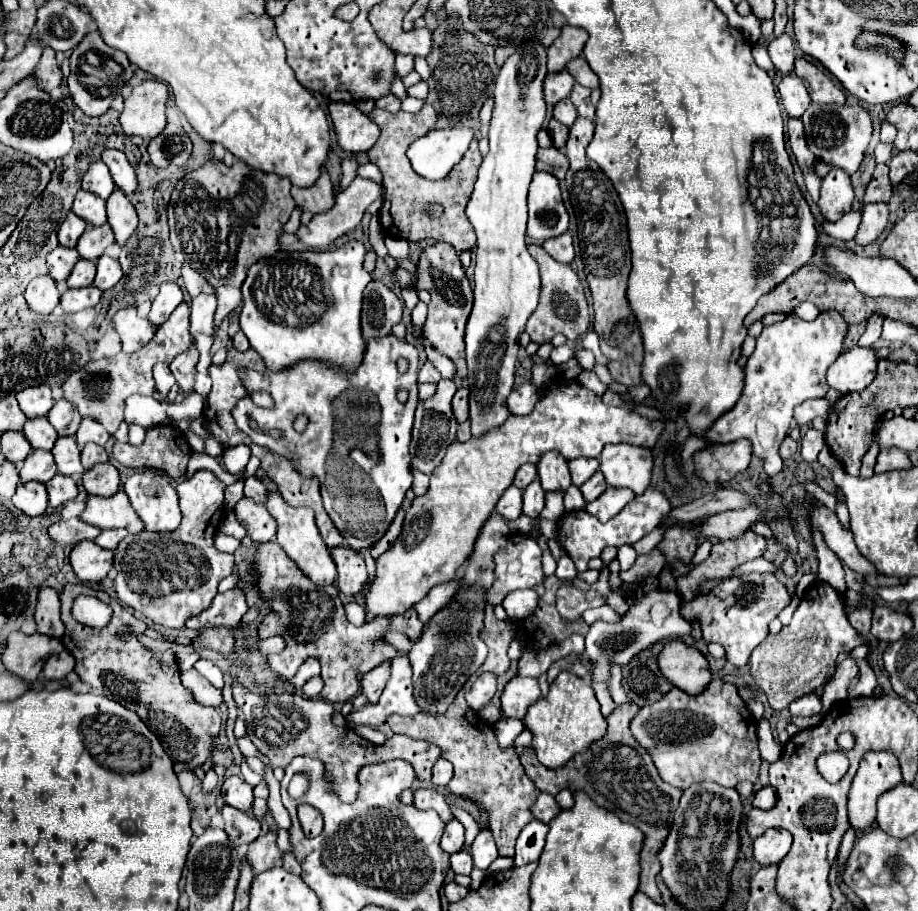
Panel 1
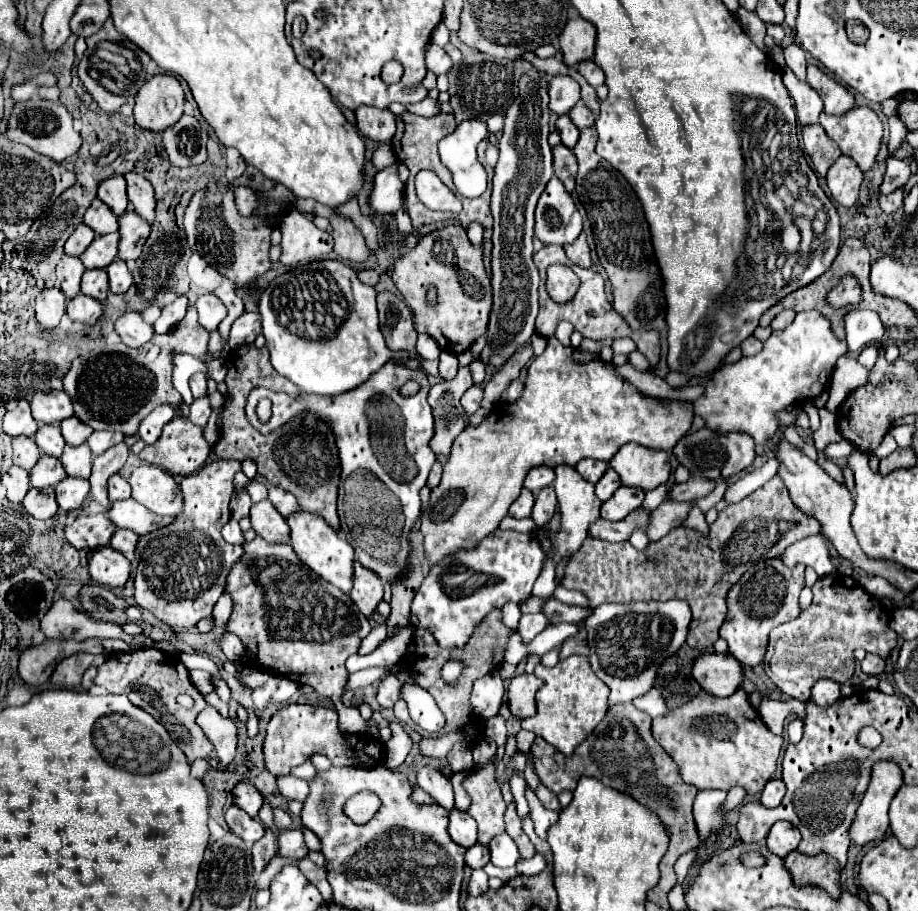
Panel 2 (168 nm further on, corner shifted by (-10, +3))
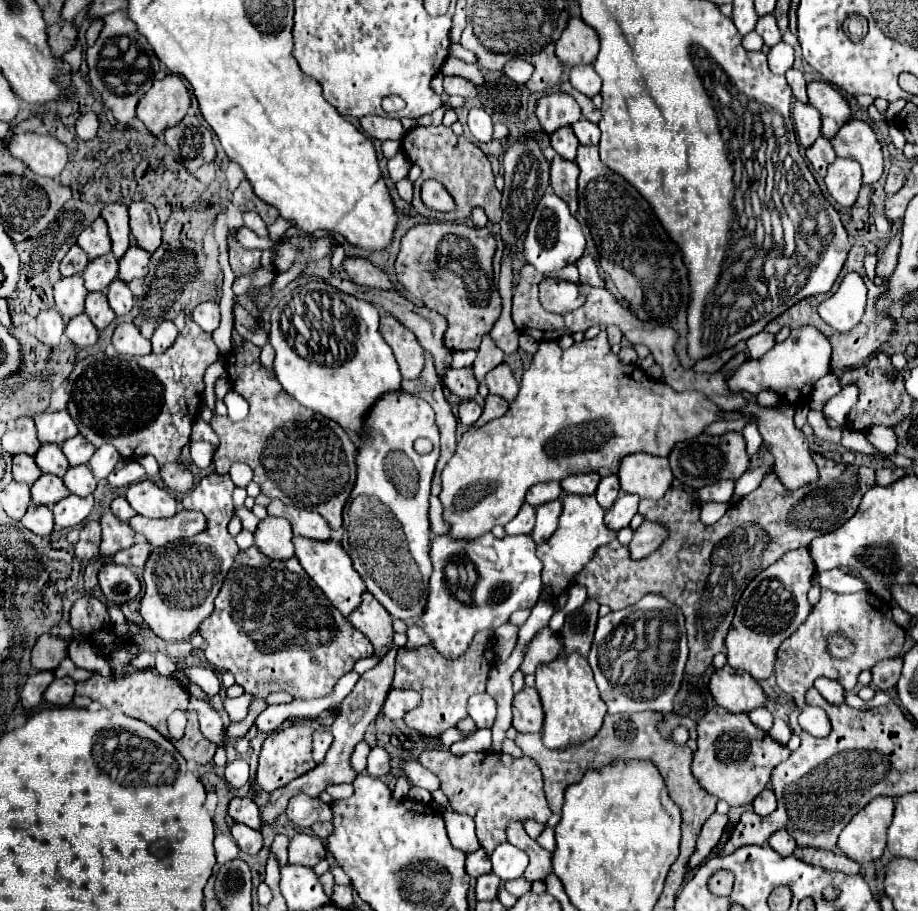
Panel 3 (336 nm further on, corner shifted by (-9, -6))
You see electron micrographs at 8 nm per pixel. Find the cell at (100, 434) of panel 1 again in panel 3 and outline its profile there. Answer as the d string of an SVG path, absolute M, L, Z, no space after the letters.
M104 444L94 452L88 466L94 472L94 476L100 480L100 478L106 478L114 470L118 460L120 460L120 454L116 452L116 448L112 448L112 444Z

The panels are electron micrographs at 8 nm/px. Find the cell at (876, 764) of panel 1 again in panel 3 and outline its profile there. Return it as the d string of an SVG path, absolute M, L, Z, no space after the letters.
M876 796L840 832L838 848L858 864L880 858L886 848L886 830L892 822L892 814L894 798Z

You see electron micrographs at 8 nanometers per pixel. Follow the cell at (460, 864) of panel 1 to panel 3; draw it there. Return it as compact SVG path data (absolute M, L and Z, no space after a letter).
M482 848L466 856L466 872L468 872L472 878L480 878L482 874L488 874L490 870L492 870L490 858L488 858L488 854L486 854Z

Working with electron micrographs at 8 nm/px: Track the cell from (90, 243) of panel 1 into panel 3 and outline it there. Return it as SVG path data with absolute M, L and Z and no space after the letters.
M104 254L96 260L90 260L86 270L84 270L84 282L86 288L92 290L106 290L108 284L116 278L118 274L118 260L110 254Z

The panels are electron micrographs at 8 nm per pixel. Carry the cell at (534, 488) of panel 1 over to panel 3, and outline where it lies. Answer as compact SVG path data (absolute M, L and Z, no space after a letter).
M560 500L544 502L542 506L538 506L538 510L536 510L536 526L532 530L532 538L534 538L536 544L542 544L544 540L548 540L554 534L554 530L558 528L560 512L562 512Z

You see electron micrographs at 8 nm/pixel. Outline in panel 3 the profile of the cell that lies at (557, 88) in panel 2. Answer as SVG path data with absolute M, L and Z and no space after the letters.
M552 92L542 96L538 100L536 114L546 134L552 134L562 126L570 126L582 118L576 100L564 92Z

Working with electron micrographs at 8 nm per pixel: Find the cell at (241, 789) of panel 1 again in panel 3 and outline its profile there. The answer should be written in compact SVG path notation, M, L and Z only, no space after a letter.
M232 798L228 814L232 820L242 822L254 830L260 830L262 820L260 820L260 810L250 798Z

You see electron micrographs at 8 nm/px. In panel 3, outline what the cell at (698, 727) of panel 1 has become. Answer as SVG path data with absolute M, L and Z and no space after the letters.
M714 706L696 724L696 732L698 750L692 758L692 774L704 792L716 796L718 800L726 800L730 806L750 806L770 782L772 770L790 756L786 746L778 744L768 736L768 732L754 726L744 712L732 714L720 706Z

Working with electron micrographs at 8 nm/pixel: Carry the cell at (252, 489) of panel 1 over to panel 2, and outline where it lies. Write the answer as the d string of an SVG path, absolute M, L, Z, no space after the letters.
M269 487L269 501L275 505L275 509L283 515L283 517L289 517L297 511L301 511L297 499L293 495L289 495L287 491L281 491L279 487Z

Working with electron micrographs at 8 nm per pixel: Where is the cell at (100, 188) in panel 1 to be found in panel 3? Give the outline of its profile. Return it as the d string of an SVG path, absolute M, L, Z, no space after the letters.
M108 204L102 210L102 218L108 224L108 232L112 238L112 252L120 258L130 246L130 228L128 228L128 206L124 204Z

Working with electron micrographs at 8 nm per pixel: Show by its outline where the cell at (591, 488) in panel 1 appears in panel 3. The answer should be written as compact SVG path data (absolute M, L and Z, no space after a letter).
M604 476L598 484L598 490L596 490L596 498L598 498L598 504L608 510L614 500L618 498L620 494L620 484L618 484L618 476Z

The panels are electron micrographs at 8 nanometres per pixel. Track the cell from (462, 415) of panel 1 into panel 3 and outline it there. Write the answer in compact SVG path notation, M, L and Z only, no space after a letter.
M462 400L460 408L458 408L458 414L460 414L460 422L464 426L472 426L480 418L482 406L476 400Z

